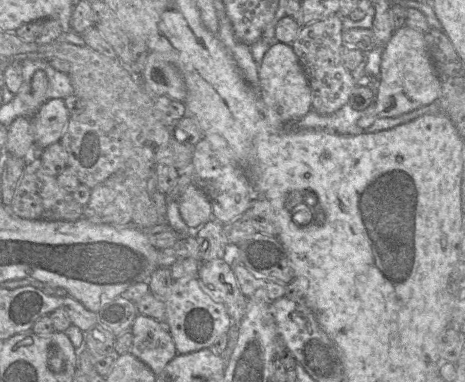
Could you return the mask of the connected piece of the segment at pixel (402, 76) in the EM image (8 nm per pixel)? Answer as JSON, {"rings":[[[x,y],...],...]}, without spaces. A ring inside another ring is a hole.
{"rings":[[[407,25],[394,31],[383,47],[375,116],[393,118],[429,105],[440,96],[440,81],[427,51],[424,33]]]}

